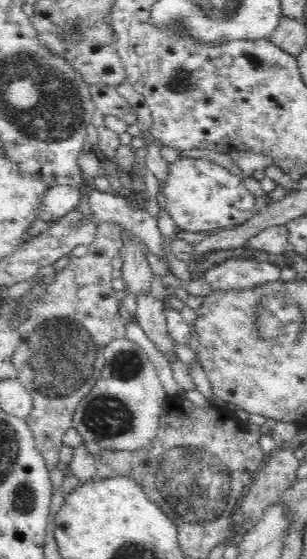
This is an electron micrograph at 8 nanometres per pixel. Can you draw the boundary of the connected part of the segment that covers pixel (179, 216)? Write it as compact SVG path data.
M186 156L171 163L168 179L160 189L166 199L166 211L178 230L213 233L242 225L254 215L255 195L244 186L242 179L230 173L228 168L205 158Z

